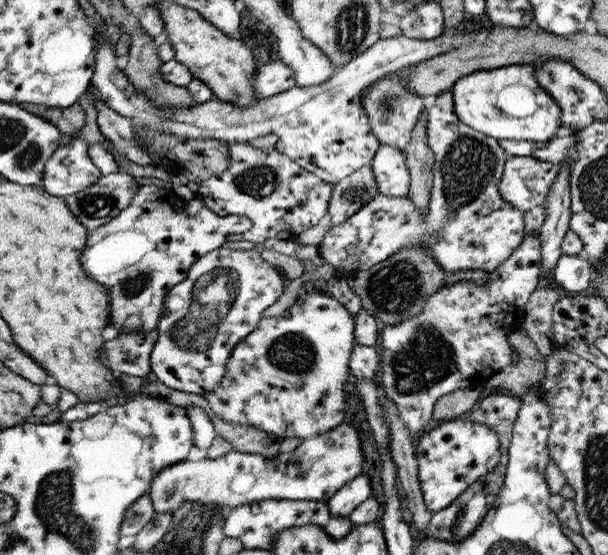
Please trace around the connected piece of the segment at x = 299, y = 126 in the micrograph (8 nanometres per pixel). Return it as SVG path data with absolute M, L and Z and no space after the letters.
M89 17L91 24L95 28L95 40L97 41L97 53L95 53L95 68L92 77L92 84L94 84L100 95L100 99L118 115L124 119L129 119L137 126L143 126L150 132L167 132L168 134L175 134L182 138L217 138L218 140L226 141L230 144L234 142L246 142L257 137L265 137L269 133L275 133L279 137L275 145L275 149L279 152L293 158L299 165L303 166L309 173L313 173L316 177L323 179L324 182L329 184L339 184L343 182L345 177L355 174L355 171L361 169L365 165L370 165L376 151L378 150L379 141L377 136L373 133L369 119L365 115L365 109L361 107L362 94L367 92L369 87L373 86L375 82L379 82L381 78L385 78L391 74L405 72L417 66L419 63L428 61L433 57L451 52L457 48L461 48L463 44L471 44L471 42L481 39L482 32L473 33L468 32L461 34L461 37L454 37L451 32L441 34L437 39L427 41L419 41L419 39L412 39L405 37L403 34L398 37L391 37L391 39L380 39L372 48L366 52L361 53L361 56L349 61L345 64L343 69L339 69L331 79L327 79L321 85L315 87L298 87L295 86L289 91L278 93L276 96L265 98L263 101L253 103L247 109L241 109L237 105L231 103L223 103L223 101L208 100L203 104L193 106L193 108L161 108L155 105L154 102L149 102L147 97L139 93L136 88L131 85L124 71L117 67L116 53L111 47L111 37L109 32L100 34L96 31L96 25L93 19Z

